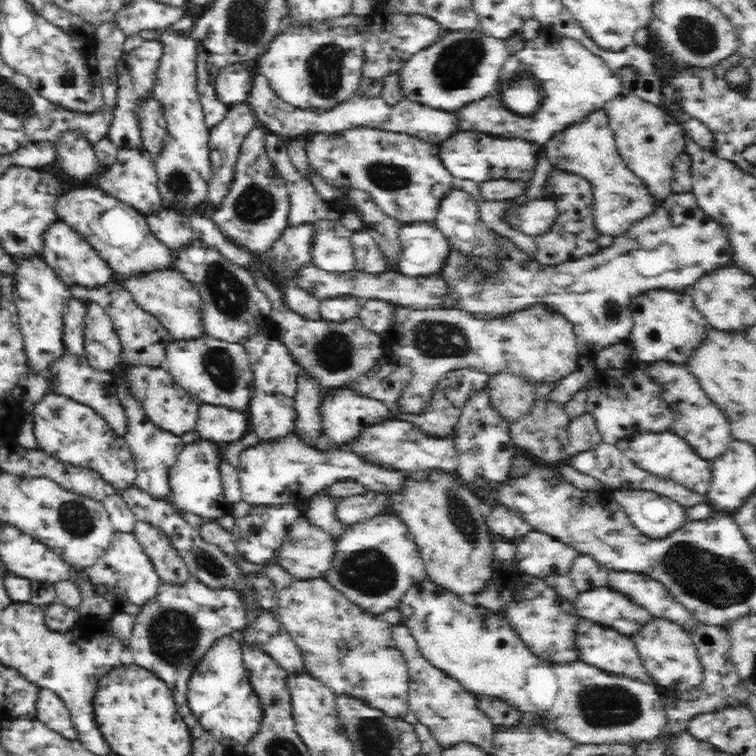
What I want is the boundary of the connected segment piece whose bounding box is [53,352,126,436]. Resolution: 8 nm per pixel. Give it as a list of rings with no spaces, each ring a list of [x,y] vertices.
[[[72,353],[63,356],[53,368],[53,374],[57,378],[54,384],[54,392],[79,400],[82,404],[95,408],[96,411],[108,421],[108,424],[121,436],[126,428],[125,414],[119,399],[115,395],[113,380],[114,372],[95,370],[89,363],[84,353]]]

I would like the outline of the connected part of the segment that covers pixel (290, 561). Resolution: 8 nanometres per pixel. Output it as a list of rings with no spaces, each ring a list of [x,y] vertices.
[[[304,514],[296,520],[296,524],[291,526],[288,538],[284,540],[284,546],[280,550],[280,556],[276,563],[280,563],[284,569],[288,569],[290,574],[300,580],[326,579],[328,572],[332,570],[332,564],[335,564],[336,541],[332,540],[328,534],[314,526]]]

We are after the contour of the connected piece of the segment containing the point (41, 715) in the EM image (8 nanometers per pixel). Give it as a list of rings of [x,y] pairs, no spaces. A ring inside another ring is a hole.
[[[41,689],[36,709],[38,709],[36,718],[39,721],[69,739],[78,739],[79,732],[72,722],[70,709],[54,691]]]

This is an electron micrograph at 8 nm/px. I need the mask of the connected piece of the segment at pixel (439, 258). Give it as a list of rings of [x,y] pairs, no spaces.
[[[410,224],[399,230],[402,256],[396,272],[408,276],[436,276],[448,264],[451,246],[435,224]]]

